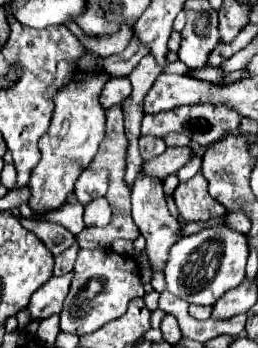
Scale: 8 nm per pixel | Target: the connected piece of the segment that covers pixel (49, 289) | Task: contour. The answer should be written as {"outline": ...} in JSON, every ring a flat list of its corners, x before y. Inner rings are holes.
{"outline":[[70,272,58,278,50,278,38,292,34,292,28,314,30,320,44,320,52,314,58,314,62,310,62,300,66,298,66,292,70,290]]}

